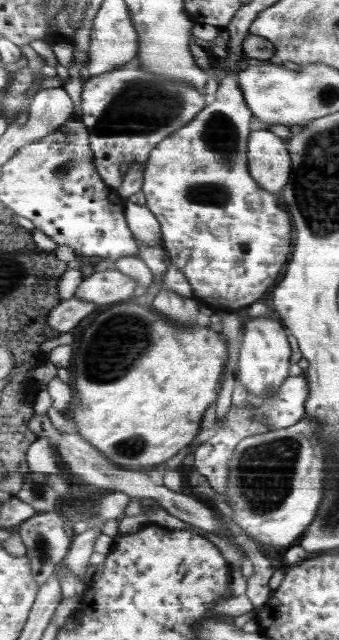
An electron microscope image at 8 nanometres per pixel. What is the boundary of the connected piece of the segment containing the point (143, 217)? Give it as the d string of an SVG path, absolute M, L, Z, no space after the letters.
M125 200L124 214L127 225L139 246L159 246L162 243L160 223L147 206Z

